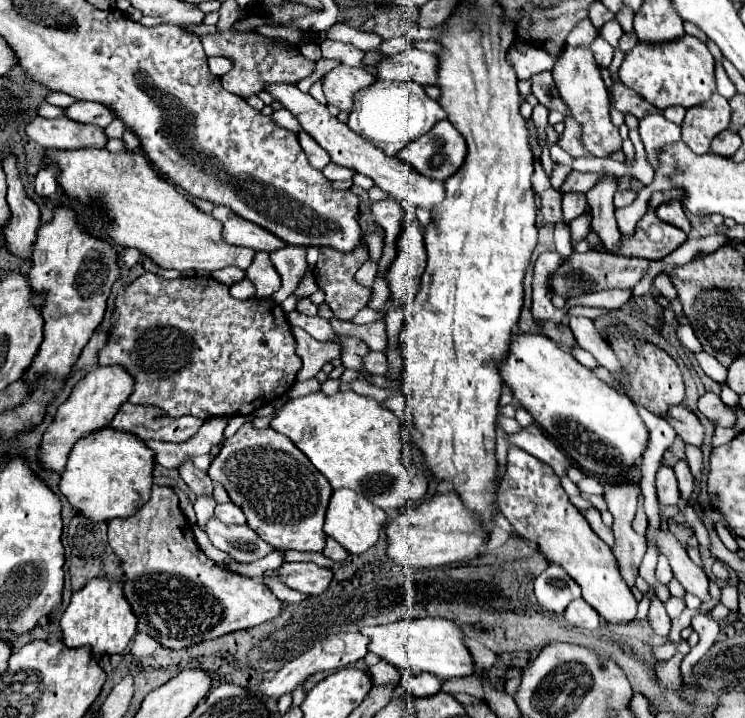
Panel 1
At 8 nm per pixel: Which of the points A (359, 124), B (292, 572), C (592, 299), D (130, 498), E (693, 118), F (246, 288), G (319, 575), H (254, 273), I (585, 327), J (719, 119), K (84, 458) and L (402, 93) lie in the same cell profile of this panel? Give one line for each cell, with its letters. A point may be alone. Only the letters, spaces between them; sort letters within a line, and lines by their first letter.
A L
B G
C
D K
E J
F
H
I

